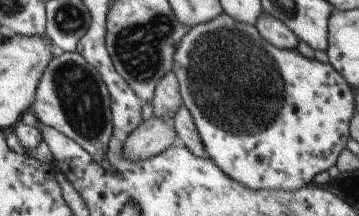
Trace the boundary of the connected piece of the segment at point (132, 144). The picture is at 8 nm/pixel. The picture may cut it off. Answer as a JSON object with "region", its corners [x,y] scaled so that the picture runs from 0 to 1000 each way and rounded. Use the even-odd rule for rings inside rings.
{"region":[[[421,537],[348,653],[345,727],[370,750],[423,736],[471,694],[496,634],[476,560]]]}

